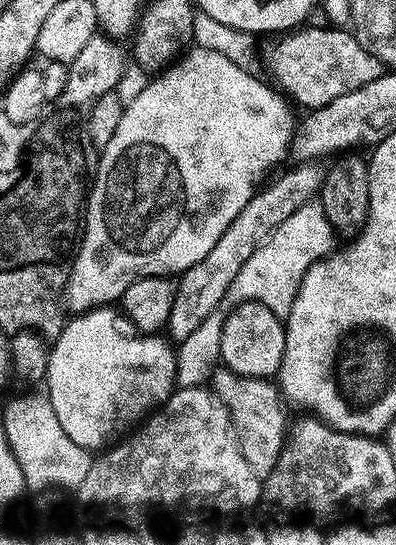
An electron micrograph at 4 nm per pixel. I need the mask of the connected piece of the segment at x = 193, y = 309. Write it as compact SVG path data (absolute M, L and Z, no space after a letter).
M305 160L292 166L296 168L290 169L289 172L281 171L281 176L272 185L269 183L261 187L256 195L250 198L250 202L242 206L242 214L238 214L238 218L234 218L234 222L226 226L226 234L222 234L222 238L214 242L214 250L210 250L210 254L206 254L202 262L179 273L174 304L170 306L170 316L166 325L167 335L173 341L190 338L190 334L194 334L194 330L198 330L198 326L202 326L202 322L221 307L220 303L225 303L228 288L234 282L234 278L238 278L238 270L246 266L246 258L250 258L254 250L261 248L272 231L282 226L282 222L290 214L294 214L294 210L309 203L319 193L326 171L325 165L322 165L320 160Z

